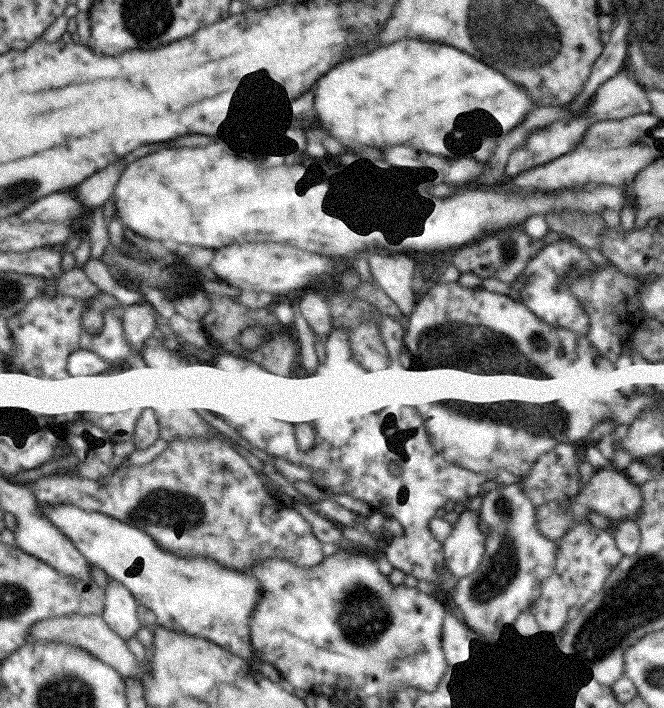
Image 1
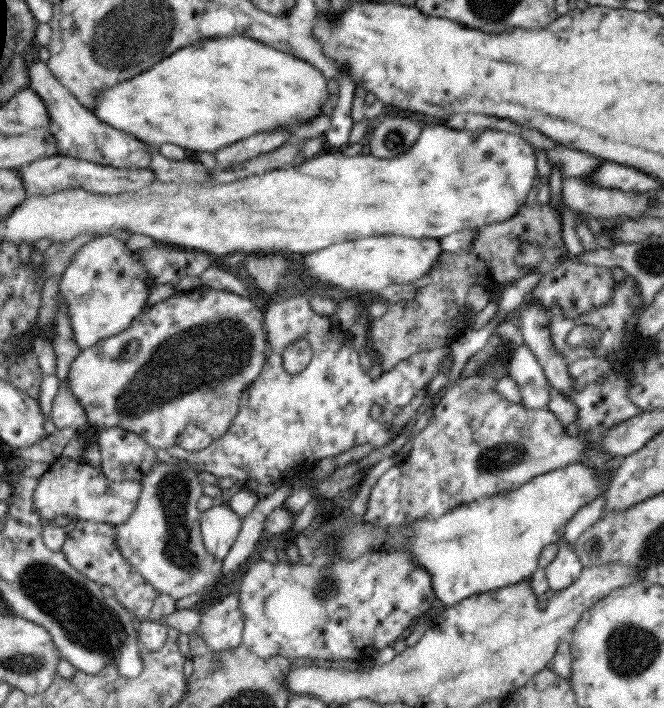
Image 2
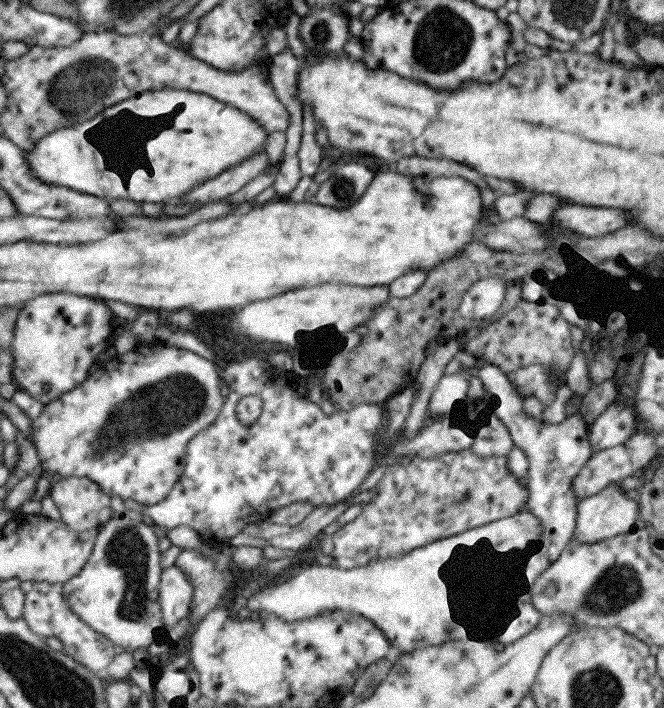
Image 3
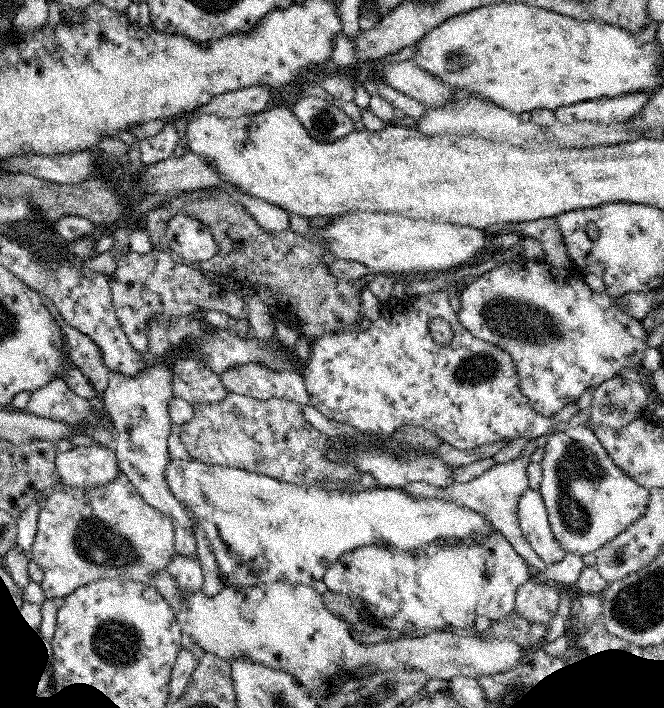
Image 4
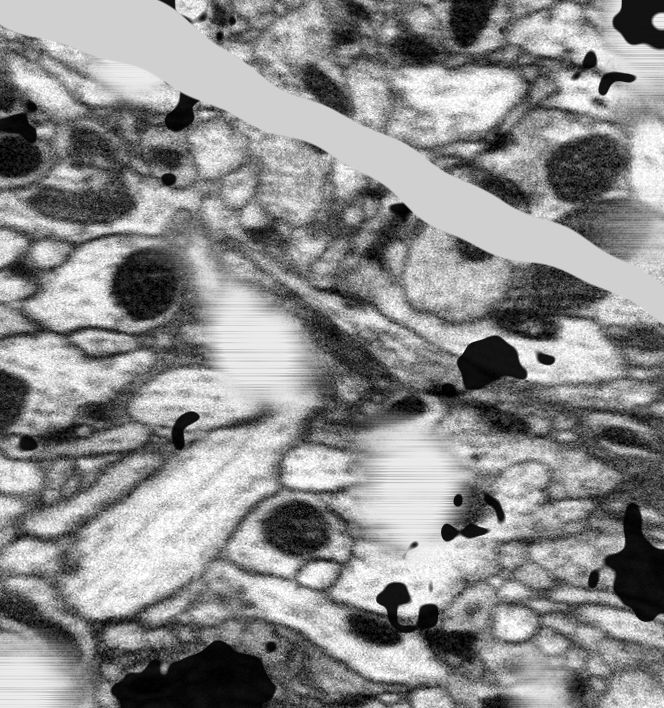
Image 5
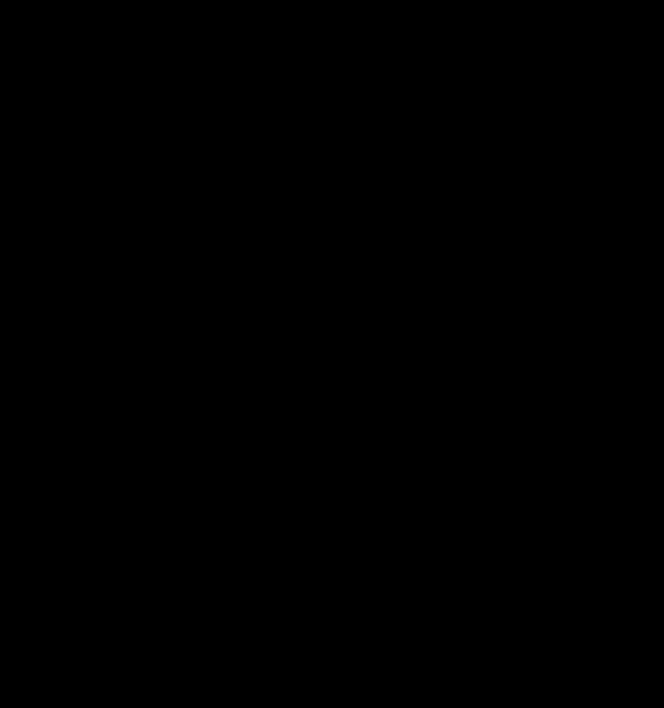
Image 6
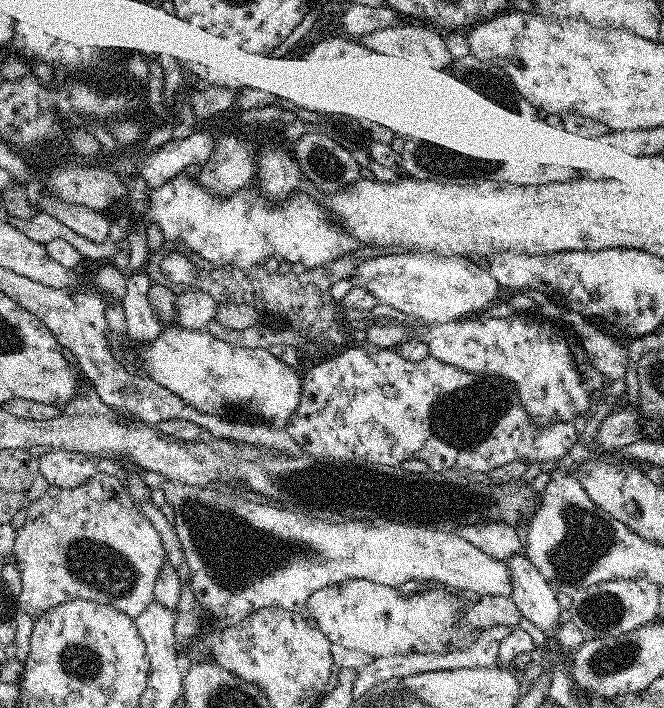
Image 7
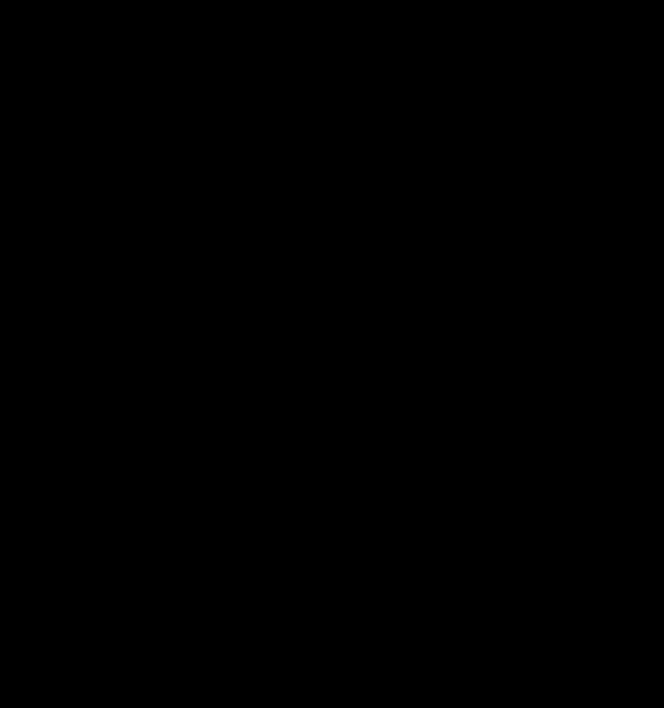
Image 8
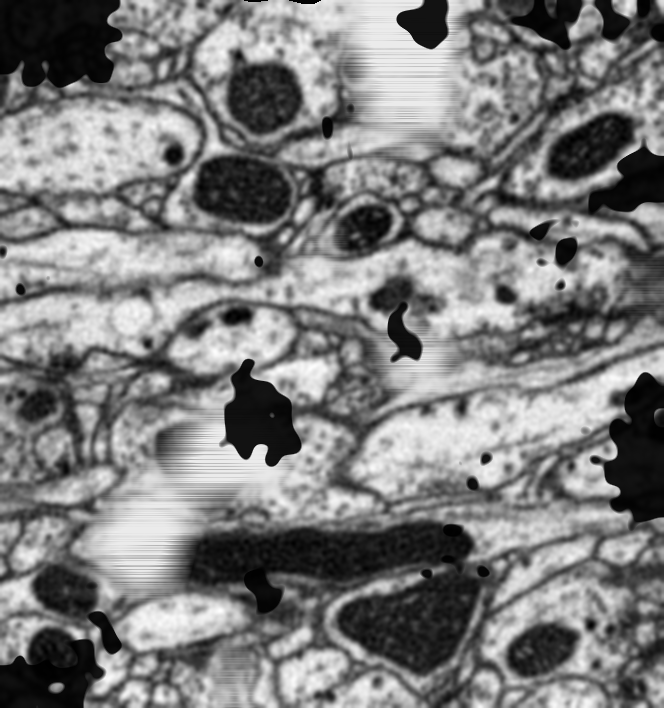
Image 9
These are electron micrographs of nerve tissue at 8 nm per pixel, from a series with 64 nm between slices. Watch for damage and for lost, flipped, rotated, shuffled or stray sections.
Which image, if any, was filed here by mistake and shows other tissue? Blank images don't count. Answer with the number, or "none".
5

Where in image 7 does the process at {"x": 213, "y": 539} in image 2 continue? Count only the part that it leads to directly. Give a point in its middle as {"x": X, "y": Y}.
{"x": 531, "y": 594}

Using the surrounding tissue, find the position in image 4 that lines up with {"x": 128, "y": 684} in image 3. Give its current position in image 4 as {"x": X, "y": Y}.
{"x": 582, "y": 594}

